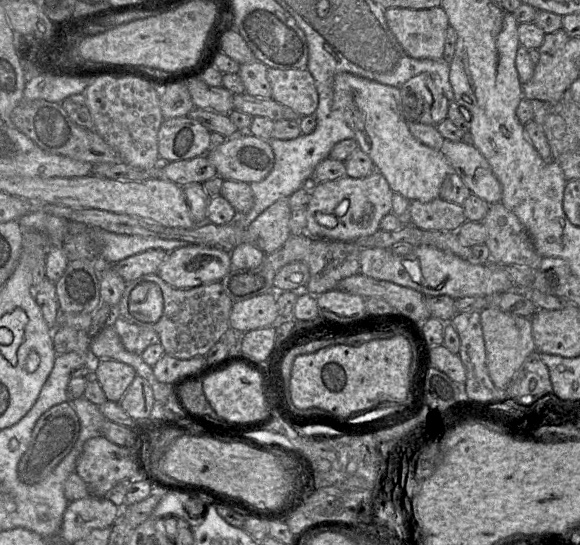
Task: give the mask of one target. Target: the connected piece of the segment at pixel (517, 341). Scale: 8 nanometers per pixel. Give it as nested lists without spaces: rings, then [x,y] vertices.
[[[487,307],[481,311],[481,325],[489,376],[497,388],[506,389],[515,372],[535,351],[531,318],[503,312],[495,307]]]

